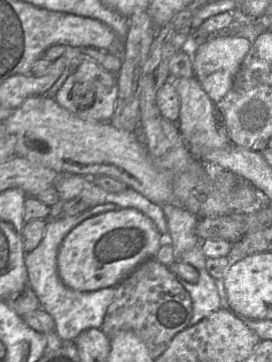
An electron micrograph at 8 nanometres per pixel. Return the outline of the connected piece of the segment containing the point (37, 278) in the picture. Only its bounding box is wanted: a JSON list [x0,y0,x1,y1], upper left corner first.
[24,203,122,342]

